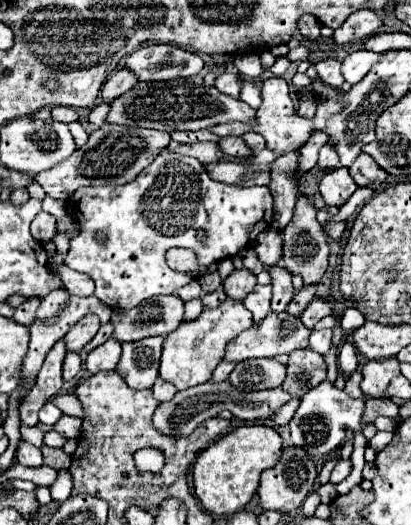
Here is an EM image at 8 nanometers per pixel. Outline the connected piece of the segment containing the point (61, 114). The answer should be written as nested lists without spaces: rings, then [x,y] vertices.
[[[53,107],[51,113],[53,113],[55,121],[63,121],[63,123],[71,123],[71,121],[79,119],[77,111],[75,109],[67,109],[67,107]]]

